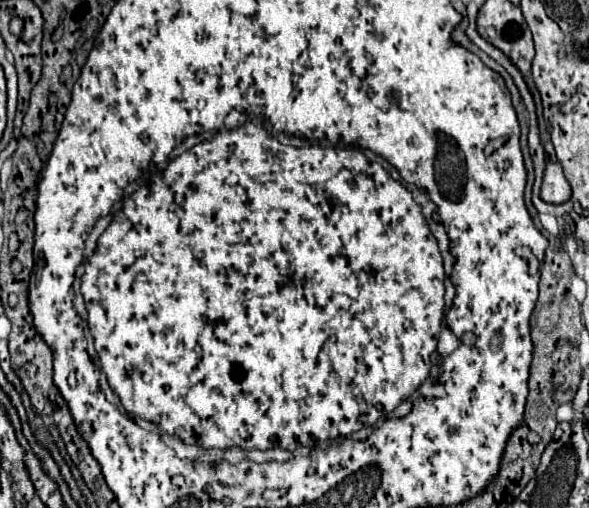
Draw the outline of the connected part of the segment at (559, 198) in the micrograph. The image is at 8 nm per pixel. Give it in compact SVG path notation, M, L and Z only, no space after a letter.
M549 156L543 176L543 186L541 186L541 200L551 204L563 204L569 198L571 198L571 186L563 176L561 164L555 156Z

